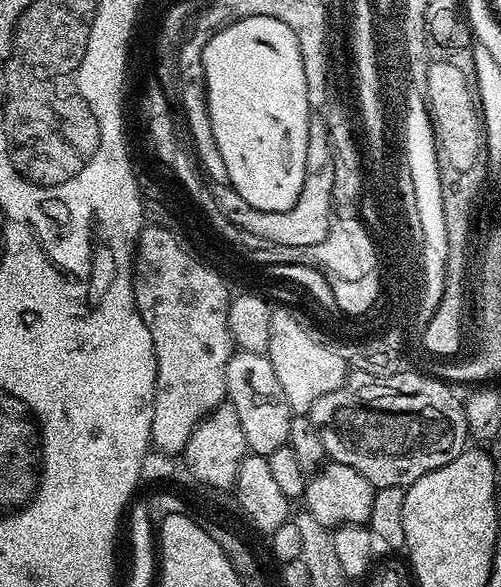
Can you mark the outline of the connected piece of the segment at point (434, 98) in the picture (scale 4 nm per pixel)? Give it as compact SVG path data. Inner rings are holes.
M435 58L428 69L428 97L426 102L429 116L433 122L433 131L441 158L456 169L468 170L478 162L480 125L476 111L471 104L476 99L476 92L468 89L468 80L460 68L449 61Z

